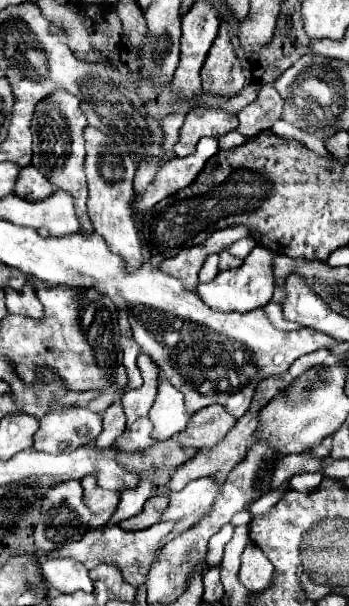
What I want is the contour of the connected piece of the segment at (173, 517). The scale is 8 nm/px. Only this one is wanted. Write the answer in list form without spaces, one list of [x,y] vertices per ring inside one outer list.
[[[213,478],[191,480],[181,492],[173,492],[169,496],[169,506],[163,512],[161,522],[173,522],[173,536],[191,528],[205,512],[209,512],[219,490],[221,486]]]

